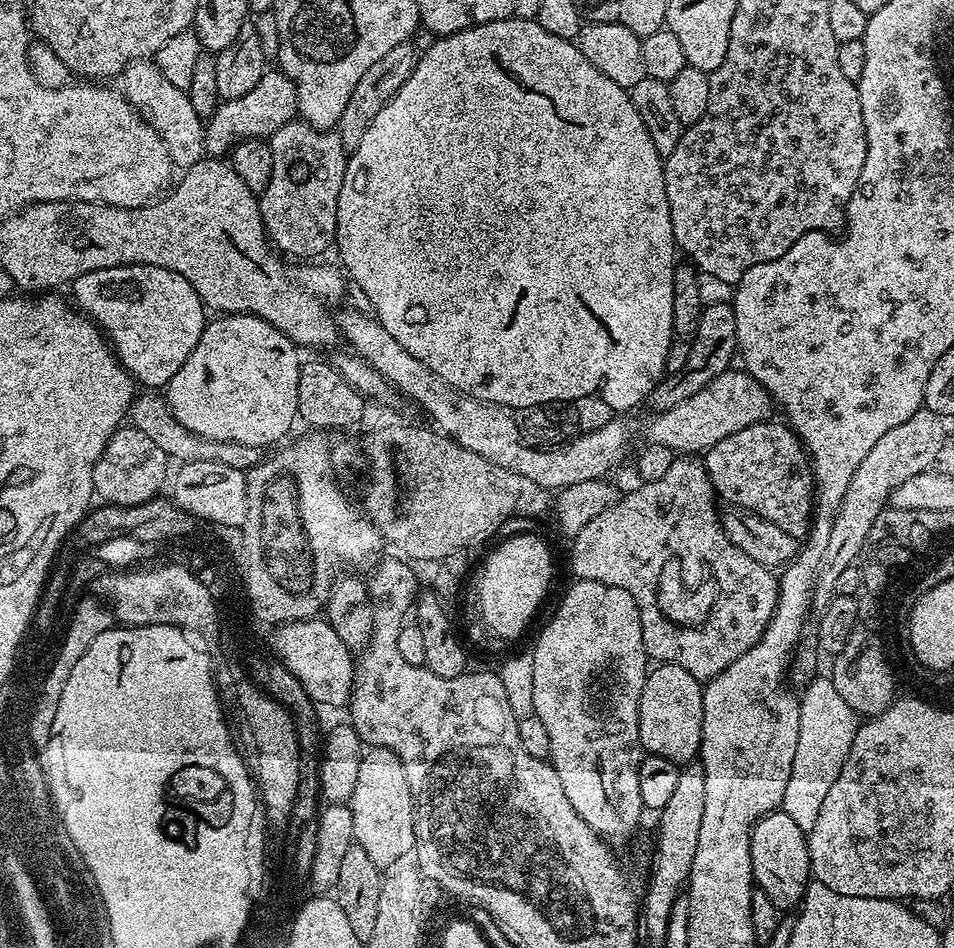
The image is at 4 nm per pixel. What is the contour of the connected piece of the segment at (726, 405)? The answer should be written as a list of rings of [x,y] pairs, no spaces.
[[[729,370],[702,386],[694,398],[686,398],[686,402],[678,402],[670,410],[655,413],[648,432],[652,435],[649,436],[651,443],[666,446],[674,454],[703,454],[710,446],[722,442],[722,438],[738,434],[738,430],[746,430],[751,424],[767,421],[771,412],[774,412],[774,401],[768,391],[749,372]]]

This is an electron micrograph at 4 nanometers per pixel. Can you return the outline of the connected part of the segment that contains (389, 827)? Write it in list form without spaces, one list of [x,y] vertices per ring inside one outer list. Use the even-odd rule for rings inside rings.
[[[369,747],[361,755],[358,762],[358,783],[354,786],[354,794],[350,801],[352,817],[354,818],[354,843],[362,846],[366,854],[370,856],[370,862],[374,862],[381,870],[387,870],[399,865],[404,855],[413,851],[416,835],[414,834],[414,806],[410,798],[410,786],[406,782],[406,770],[402,770],[402,762],[398,754],[394,754],[388,748]]]

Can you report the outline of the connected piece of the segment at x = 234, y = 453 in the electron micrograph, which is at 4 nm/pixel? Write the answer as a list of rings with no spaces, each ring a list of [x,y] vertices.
[[[144,390],[133,399],[132,406],[128,410],[127,419],[131,427],[137,428],[146,434],[165,454],[176,462],[189,460],[205,460],[206,462],[222,462],[224,466],[235,468],[253,468],[261,459],[262,452],[259,448],[251,448],[238,442],[226,442],[225,440],[207,440],[182,426],[174,418],[167,399],[159,391]]]

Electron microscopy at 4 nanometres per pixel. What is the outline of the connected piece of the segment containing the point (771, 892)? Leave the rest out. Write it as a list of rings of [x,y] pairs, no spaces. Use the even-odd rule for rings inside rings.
[[[777,810],[767,812],[757,820],[750,834],[750,862],[755,887],[770,898],[775,908],[795,909],[803,901],[812,871],[808,857],[808,838],[798,822],[790,818],[790,814]]]

